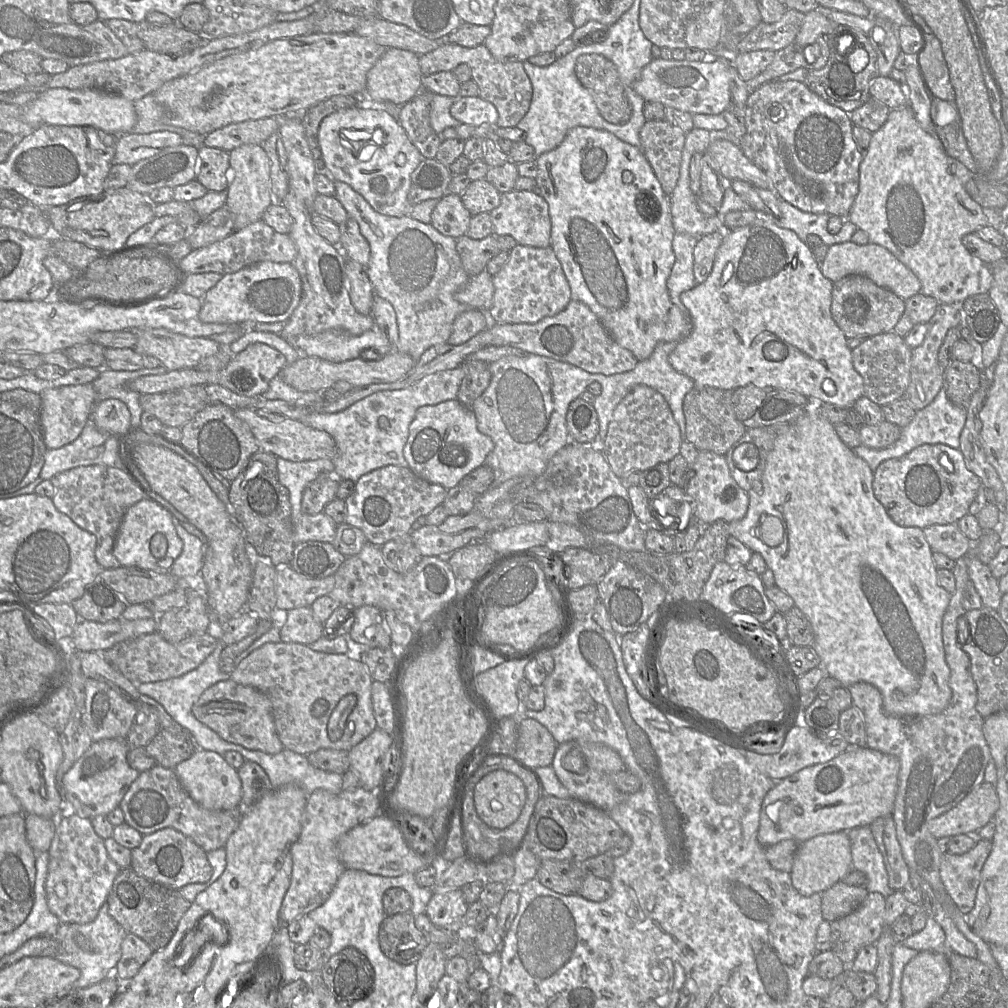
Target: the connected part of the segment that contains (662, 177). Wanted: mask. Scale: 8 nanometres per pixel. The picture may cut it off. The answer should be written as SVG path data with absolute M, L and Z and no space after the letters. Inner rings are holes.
M667 120L647 121L639 133L640 150L663 191L671 195L680 176L686 133Z

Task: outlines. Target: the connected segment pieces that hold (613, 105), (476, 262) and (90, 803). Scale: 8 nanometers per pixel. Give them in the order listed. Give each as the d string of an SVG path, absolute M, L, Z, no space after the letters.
M582 54L576 60L575 75L607 122L616 125L628 122L631 105L612 61L601 54Z
M463 235L456 238L456 250L464 271L469 277L476 276L486 269L487 263L501 250L496 235L475 240Z
M103 739L92 742L89 749L63 776L63 799L68 802L68 808L72 808L73 812L79 815L92 818L97 815L107 816L119 807L130 785L140 774L127 762L126 755L129 749L125 739Z

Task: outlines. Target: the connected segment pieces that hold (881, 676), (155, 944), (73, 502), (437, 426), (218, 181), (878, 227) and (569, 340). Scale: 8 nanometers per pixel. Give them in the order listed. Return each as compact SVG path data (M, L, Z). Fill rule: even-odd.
M809 401L804 415L790 424L787 433L782 433L776 438L773 449L767 455L761 477L762 493L756 493L753 489L747 492L749 496L747 513L743 519L728 523L729 534L764 558L768 569L774 573L776 586L787 593L794 600L795 606L807 617L814 631L814 649L821 659L826 675L836 678L843 687L856 682L874 685L882 694L885 712L890 715L914 718L940 713L948 706L952 696L949 685L950 669L945 659L942 637L942 620L951 594L938 583L933 551L923 530L919 527L899 526L889 517L884 506L874 495L873 471L865 460L858 457L853 449L841 441L835 432L835 426L821 414L817 403ZM765 515L775 516L783 524L784 539L776 547L770 547L760 539L760 519Z
M131 867L123 868L108 895L108 913L127 933L144 940L153 951L164 948L174 935L179 921L191 906L178 889L167 887L138 875Z
M106 465L79 466L61 472L50 479L55 488L51 498L55 507L79 527L96 536L95 557L104 569L118 568L121 564L113 554L115 539L126 511L147 497L128 473Z
M458 399L426 405L418 408L409 426L409 436L403 449L408 467L420 478L450 489L470 472L483 465L487 455L494 449L493 440L477 428L476 416L471 408L464 406Z
M218 148L198 149L198 168L195 180L208 191L226 191L229 183L229 153Z
M909 106L898 109L890 109L888 118L884 125L872 133L867 150L863 153L863 159L859 166L859 190L852 204L846 220L852 222L858 229L863 230L869 237L870 243L883 246L890 251L901 263L907 266L919 279L921 283L921 293L935 298L939 304L962 303L966 298L975 294L988 293L993 275L991 267L979 258L972 256L962 244L962 237L969 233L975 233L980 228L988 226L988 220L983 212L983 208L977 204L966 192L957 176L949 167L948 155L938 137L934 137L924 131Z
M571 300L560 313L540 321L519 324L495 324L485 329L485 346L512 346L521 353L538 354L566 362L589 373L613 375L633 370L638 360L620 346L584 303Z

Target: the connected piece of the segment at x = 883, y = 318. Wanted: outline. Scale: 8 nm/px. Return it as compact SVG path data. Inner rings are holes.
M849 275L833 282L831 315L845 337L870 337L893 331L905 312L905 301L862 275Z

